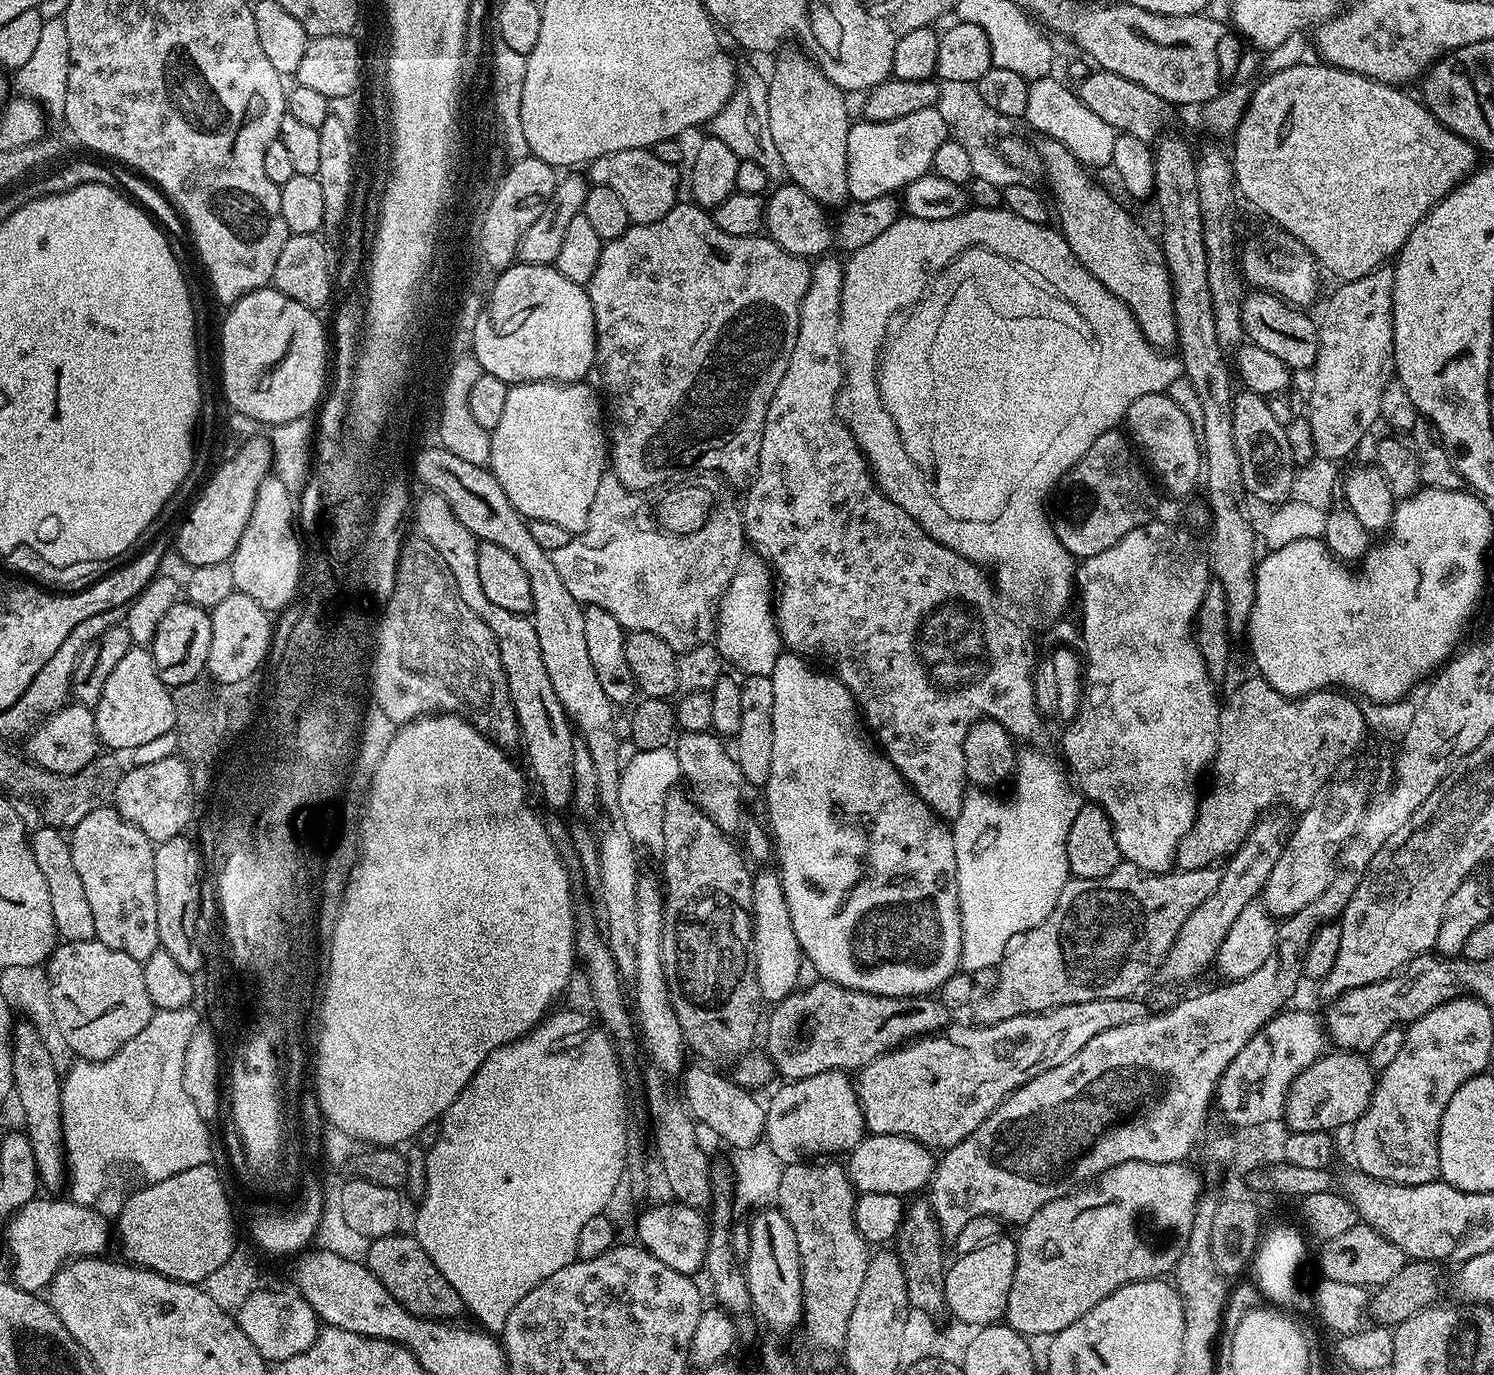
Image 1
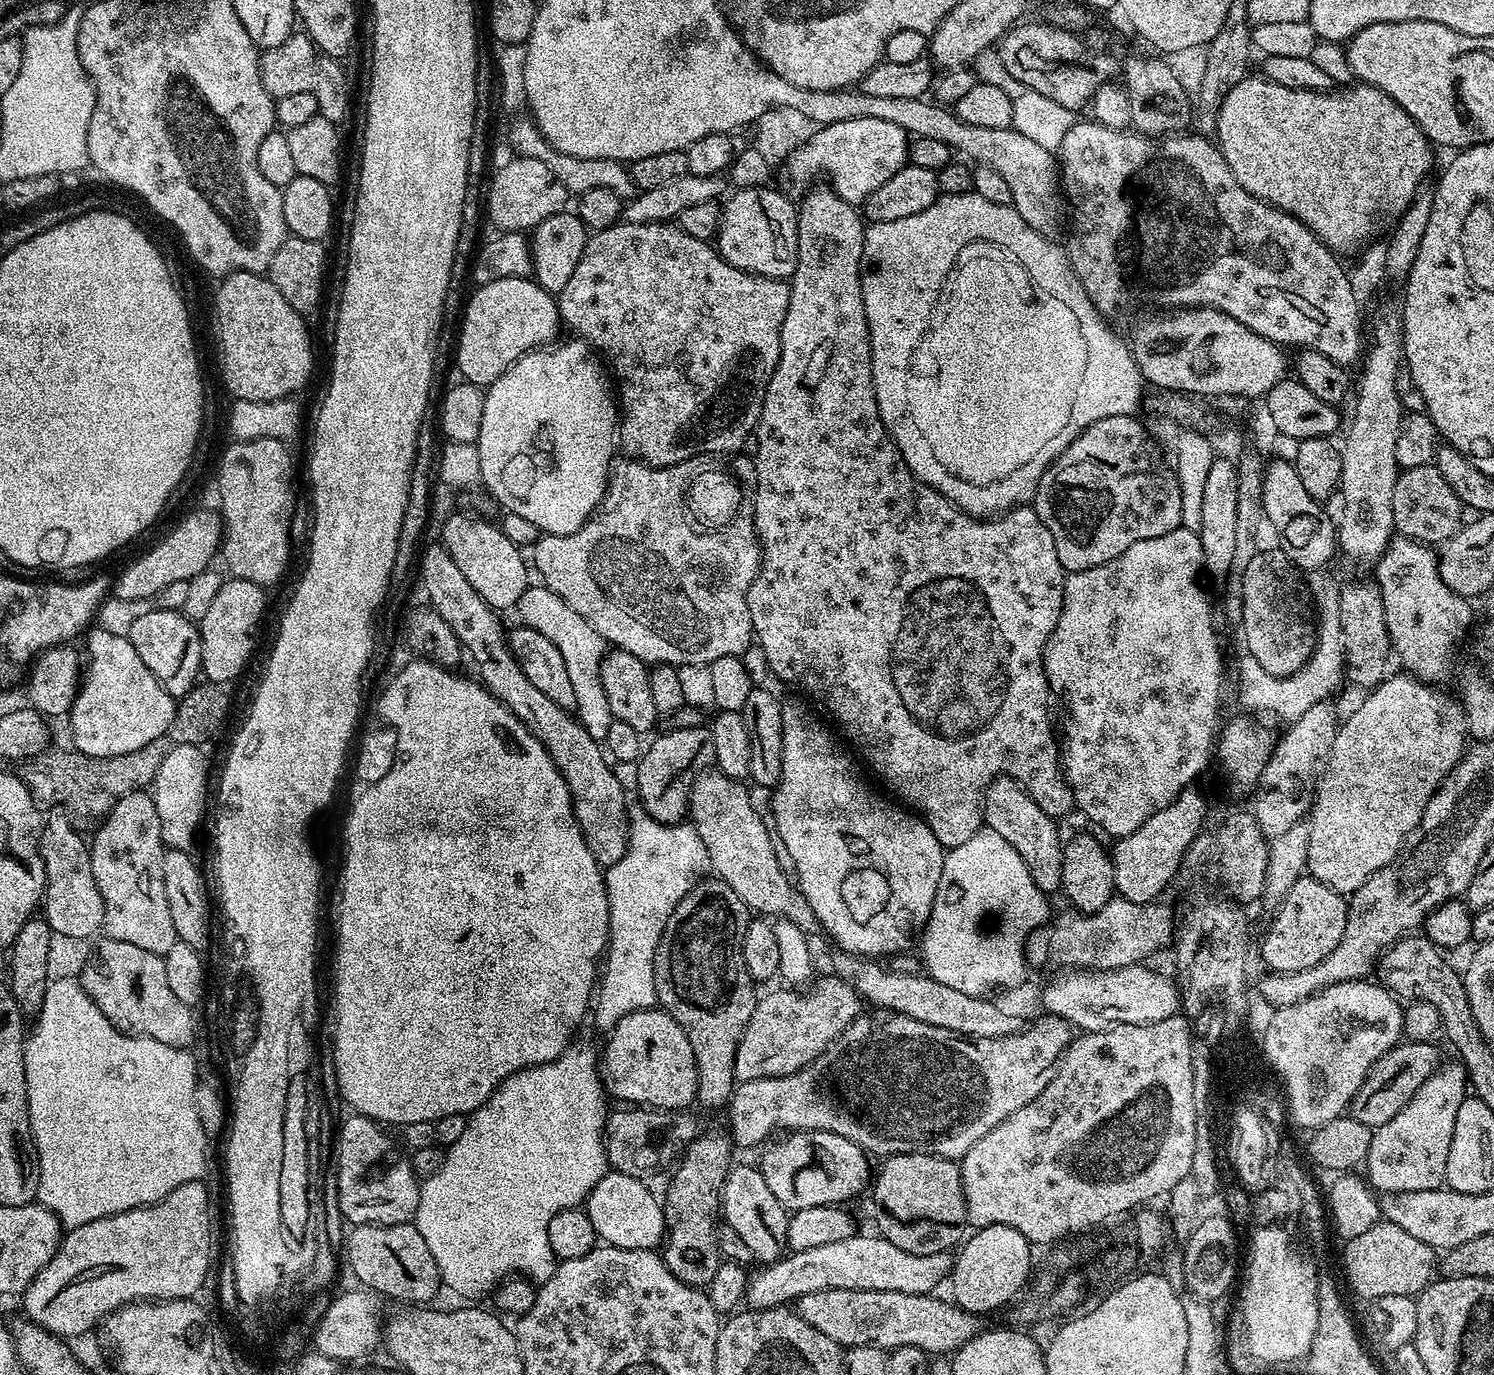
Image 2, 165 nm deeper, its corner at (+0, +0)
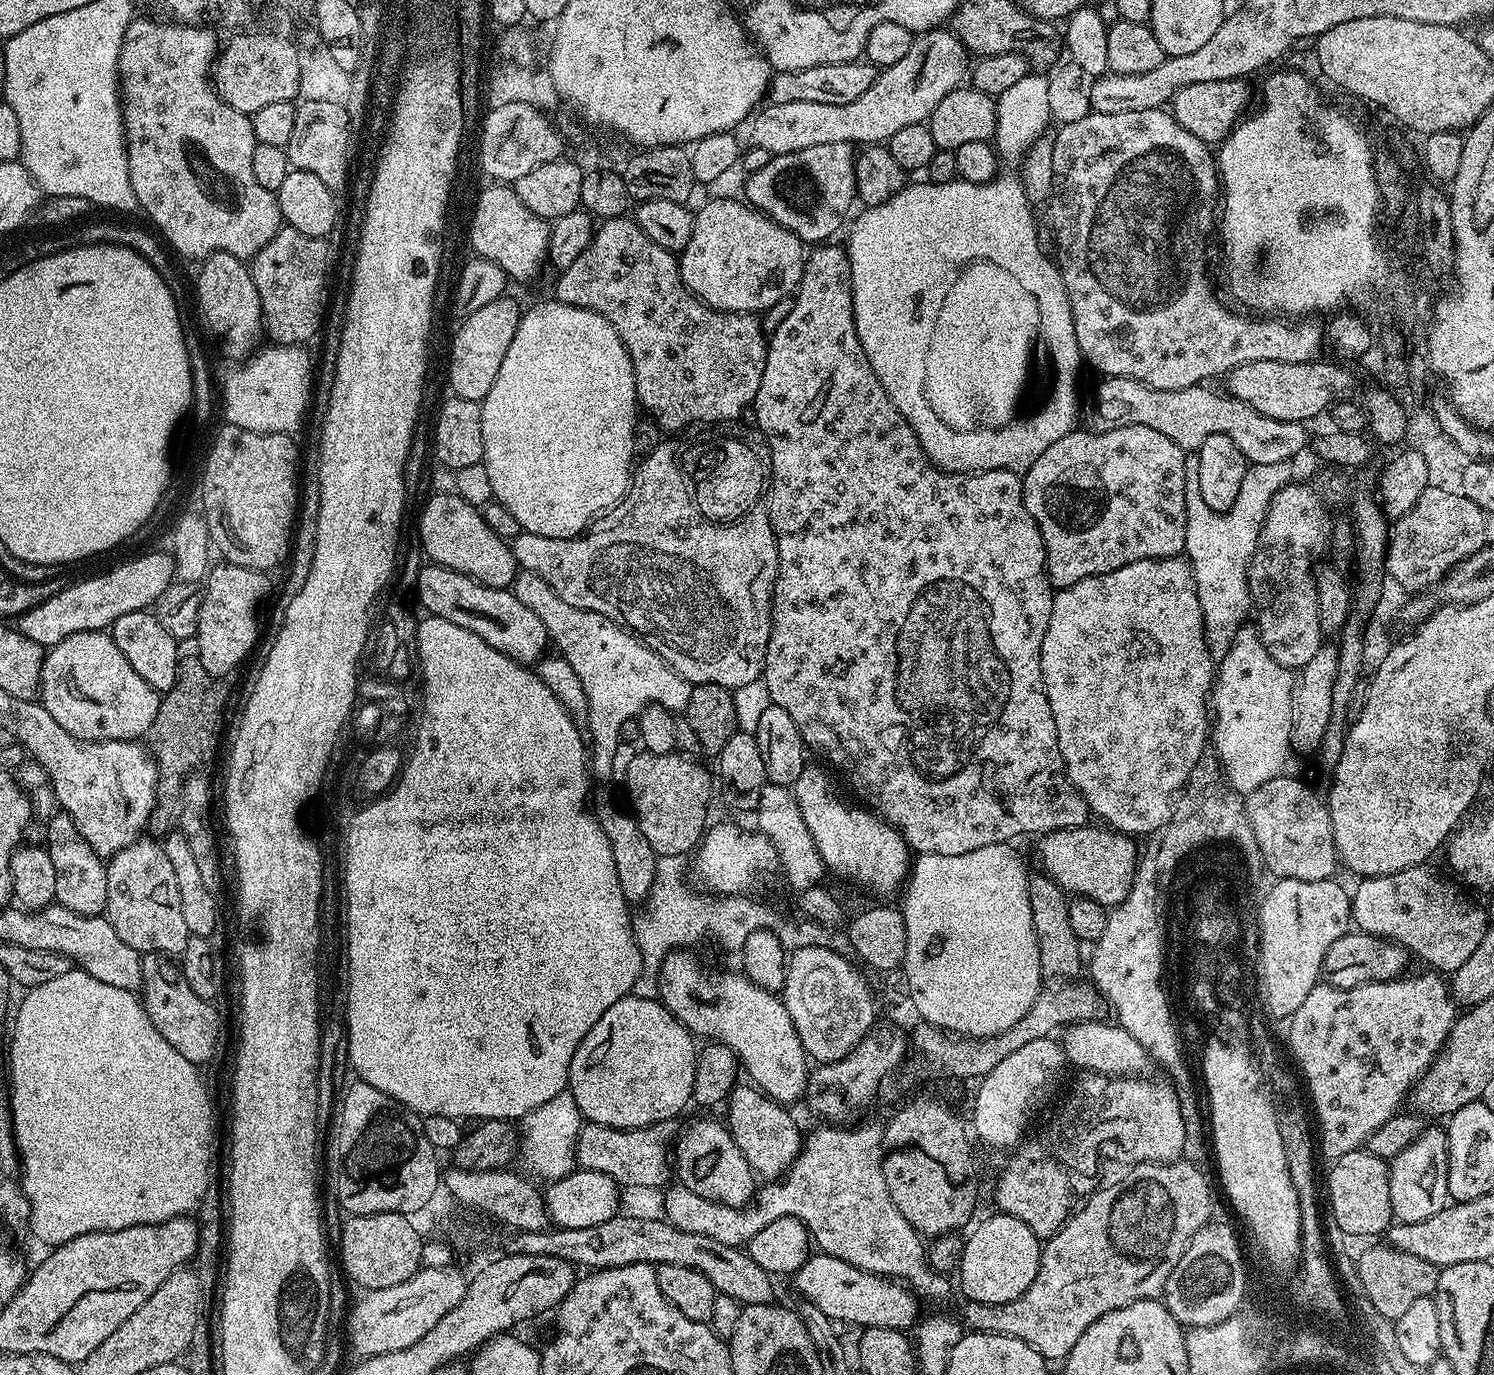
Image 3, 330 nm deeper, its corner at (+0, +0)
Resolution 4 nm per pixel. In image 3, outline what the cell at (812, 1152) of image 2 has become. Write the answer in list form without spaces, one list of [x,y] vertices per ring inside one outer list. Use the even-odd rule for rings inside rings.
[[[748,1082],[737,1083],[729,1092],[727,1108],[726,1127],[738,1150],[742,1150],[746,1162],[752,1167],[753,1173],[764,1182],[781,1179],[799,1156],[802,1147],[802,1132],[800,1136],[800,1128],[792,1121],[789,1109]]]

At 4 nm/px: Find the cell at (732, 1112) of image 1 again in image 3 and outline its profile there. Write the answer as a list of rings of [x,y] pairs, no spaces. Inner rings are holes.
[[[629,994],[614,1002],[614,1006],[594,1022],[578,1050],[574,1050],[567,1091],[572,1093],[581,1117],[590,1124],[607,1128],[645,1128],[663,1120],[676,1120],[692,1099],[697,1055],[698,1044],[693,1034],[659,999],[647,1000]]]

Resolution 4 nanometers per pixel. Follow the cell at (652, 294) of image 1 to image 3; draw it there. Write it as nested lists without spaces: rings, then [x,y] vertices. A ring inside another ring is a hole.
[[[617,218],[605,220],[595,229],[592,241],[582,254],[575,258],[570,266],[559,273],[560,281],[556,284],[555,299],[561,300],[564,304],[578,306],[586,310],[594,310],[614,326],[614,330],[622,338],[626,350],[630,354],[630,362],[634,366],[634,382],[636,383],[636,399],[639,407],[644,408],[663,427],[665,433],[670,433],[676,425],[684,424],[690,420],[720,419],[720,417],[732,416],[735,412],[745,413],[745,410],[755,401],[758,394],[758,386],[762,382],[762,370],[766,366],[766,354],[768,353],[768,340],[764,328],[759,324],[757,317],[750,312],[719,312],[716,308],[710,307],[692,293],[682,282],[680,277],[680,266],[677,257],[667,252],[658,242],[650,239],[642,229],[636,225],[635,219]]]

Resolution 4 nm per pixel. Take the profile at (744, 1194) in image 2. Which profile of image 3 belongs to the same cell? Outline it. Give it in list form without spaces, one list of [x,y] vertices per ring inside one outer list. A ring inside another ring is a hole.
[[[700,1120],[679,1133],[674,1144],[674,1176],[698,1198],[743,1208],[753,1203],[758,1180],[723,1123]]]

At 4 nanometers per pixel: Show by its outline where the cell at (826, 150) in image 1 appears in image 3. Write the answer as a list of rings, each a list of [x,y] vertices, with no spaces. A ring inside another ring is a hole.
[[[821,242],[807,253],[804,262],[804,273],[800,279],[800,287],[794,293],[796,305],[785,314],[776,328],[776,333],[771,333],[768,340],[768,353],[766,354],[766,366],[762,370],[762,382],[758,386],[758,394],[754,401],[756,408],[755,427],[764,434],[767,439],[769,454],[772,460],[772,483],[775,491],[772,495],[772,505],[768,507],[772,529],[776,535],[778,546],[778,574],[776,585],[772,591],[772,633],[766,650],[766,662],[764,663],[763,681],[766,690],[770,690],[770,698],[773,704],[782,706],[790,718],[794,718],[794,726],[802,734],[805,745],[812,748],[824,760],[829,760],[842,775],[848,779],[848,784],[861,796],[859,799],[871,811],[875,812],[880,819],[897,828],[908,843],[909,849],[916,854],[970,854],[970,850],[982,850],[982,846],[994,846],[1015,841],[1015,836],[1023,832],[1036,832],[1035,834],[1047,834],[1066,830],[1067,828],[1082,828],[1089,823],[1090,809],[1088,803],[1082,798],[1079,790],[1068,780],[1068,773],[1064,770],[1064,759],[1058,750],[1058,734],[1054,726],[1054,714],[1050,714],[1050,702],[1046,698],[1044,689],[1044,675],[1042,674],[1042,638],[1046,638],[1046,626],[1050,622],[1050,610],[1054,589],[1052,581],[1048,579],[1048,559],[1044,549],[1044,539],[1030,514],[1024,505],[1024,481],[1021,473],[1010,470],[986,470],[985,472],[944,472],[937,464],[928,461],[928,455],[922,450],[910,422],[898,414],[894,402],[882,390],[882,382],[874,374],[870,362],[866,358],[866,350],[862,350],[862,342],[856,333],[856,319],[854,318],[854,306],[852,305],[852,275],[850,274],[850,262],[848,253],[836,242]]]

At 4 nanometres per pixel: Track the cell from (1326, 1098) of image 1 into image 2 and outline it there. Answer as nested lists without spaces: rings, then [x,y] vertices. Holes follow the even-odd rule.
[[[1422,1040],[1401,1042],[1377,1058],[1364,1075],[1364,1081],[1356,1088],[1350,1105],[1351,1116],[1373,1130],[1390,1122],[1390,1118],[1394,1118],[1394,1114],[1398,1114],[1398,1110],[1406,1106],[1421,1082],[1431,1076],[1441,1063],[1442,1057],[1434,1045],[1435,1043]]]

